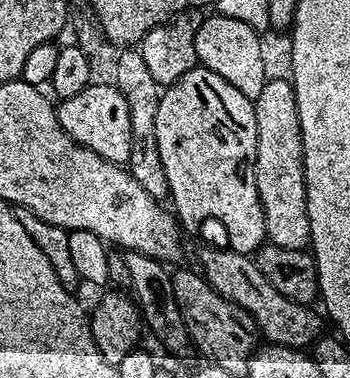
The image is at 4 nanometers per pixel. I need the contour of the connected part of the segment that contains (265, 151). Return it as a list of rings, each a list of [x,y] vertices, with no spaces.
[[[270,78],[254,103],[258,126],[256,185],[266,222],[267,243],[282,250],[305,250],[312,243],[310,214],[306,210],[302,126],[298,122],[298,102],[291,79]]]

